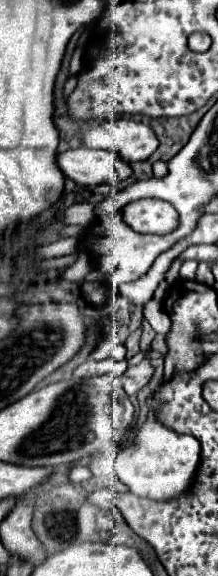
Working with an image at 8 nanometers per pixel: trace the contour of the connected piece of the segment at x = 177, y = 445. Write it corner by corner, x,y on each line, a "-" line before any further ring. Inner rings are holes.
159,386
147,398
147,406
149,406
147,420
137,428
137,434
135,434
131,446
121,450
123,460
121,460
121,468
115,470
115,474
133,494
143,496
143,498
167,500
167,498
179,496
189,490
195,470
199,466
201,444
193,436
183,436
175,430
169,430
157,418
159,406
161,406
161,400
155,396
157,392
159,392

